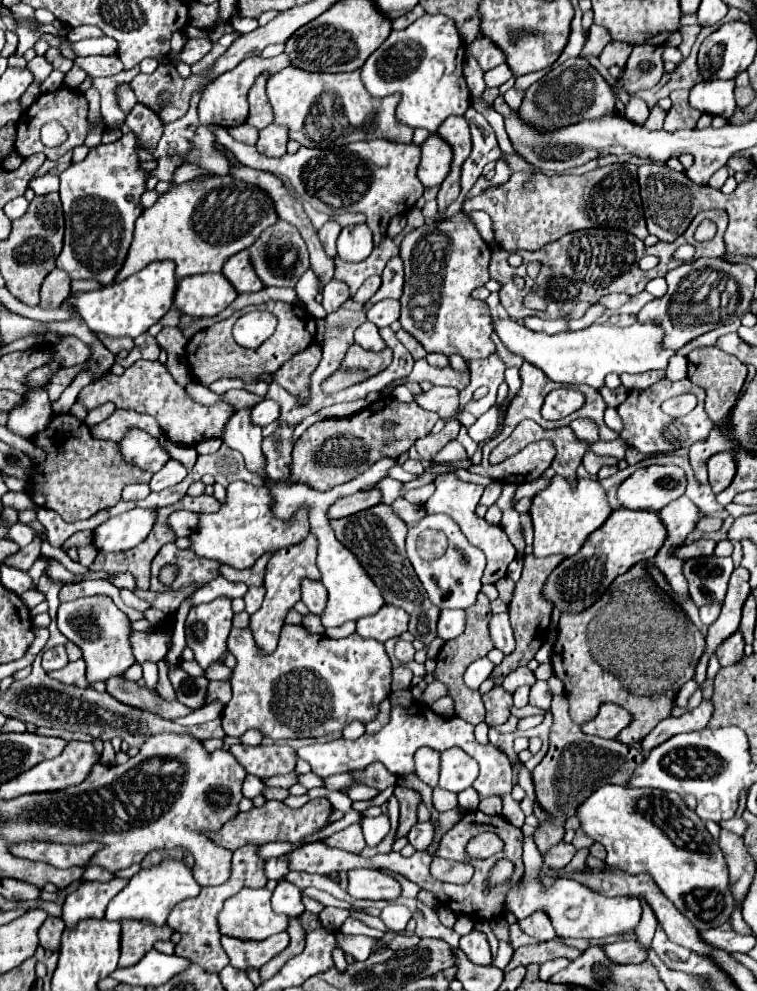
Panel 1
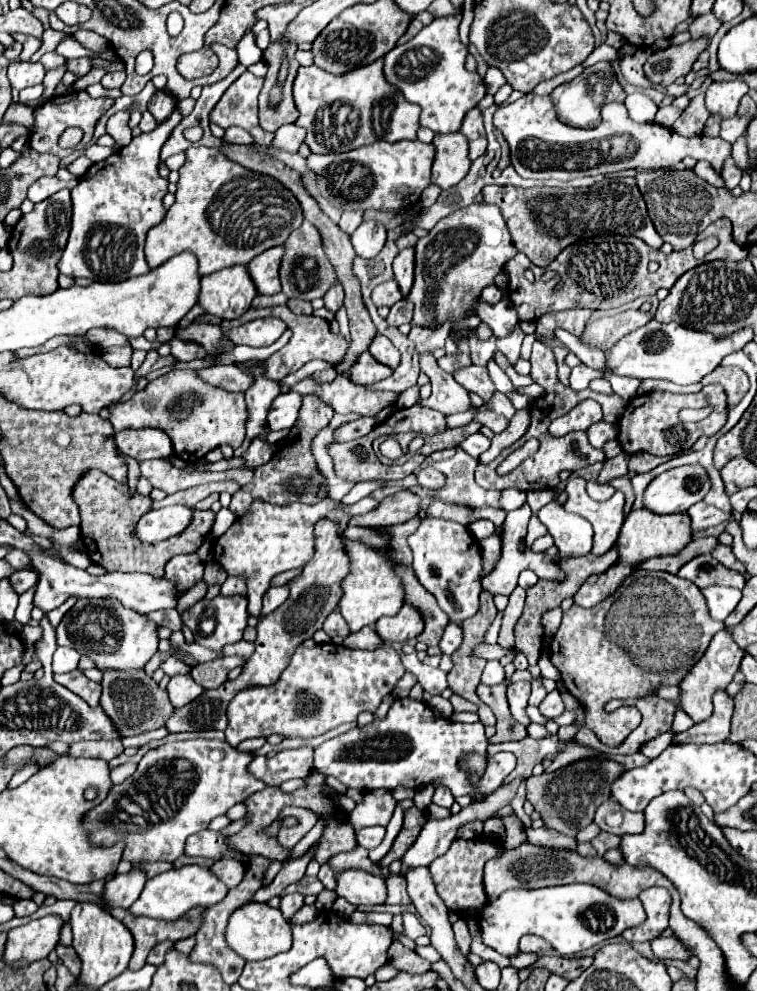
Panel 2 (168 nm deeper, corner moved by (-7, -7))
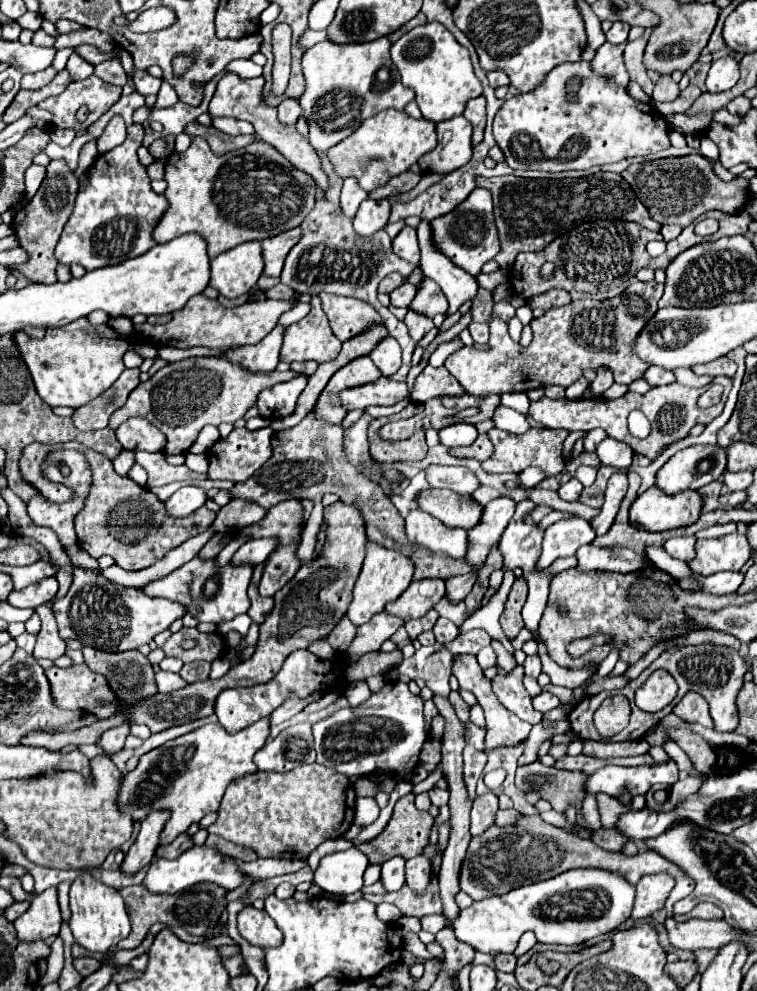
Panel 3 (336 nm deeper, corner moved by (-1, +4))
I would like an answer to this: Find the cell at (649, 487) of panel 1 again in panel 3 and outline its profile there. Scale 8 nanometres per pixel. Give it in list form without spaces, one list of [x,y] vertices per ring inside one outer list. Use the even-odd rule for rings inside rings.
[[[693,445],[677,451],[657,473],[657,487],[665,493],[701,489],[719,479],[727,465],[725,447]]]

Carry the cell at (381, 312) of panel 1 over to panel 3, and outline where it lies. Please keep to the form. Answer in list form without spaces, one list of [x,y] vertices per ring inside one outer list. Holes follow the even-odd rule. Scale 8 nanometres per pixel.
[[[403,283],[401,287],[397,287],[391,293],[391,305],[395,305],[395,307],[409,307],[409,303],[415,297],[415,293],[417,293],[417,287],[413,283]]]

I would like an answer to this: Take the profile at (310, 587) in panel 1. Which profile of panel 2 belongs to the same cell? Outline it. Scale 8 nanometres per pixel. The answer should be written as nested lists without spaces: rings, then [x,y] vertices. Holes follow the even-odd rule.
[[[335,610],[335,612],[331,612],[331,616],[327,616],[327,620],[323,622],[323,630],[327,632],[327,636],[347,636],[349,634],[349,628],[347,628],[347,624],[345,624],[345,620],[343,620],[343,616],[341,616],[341,612],[339,610]]]

